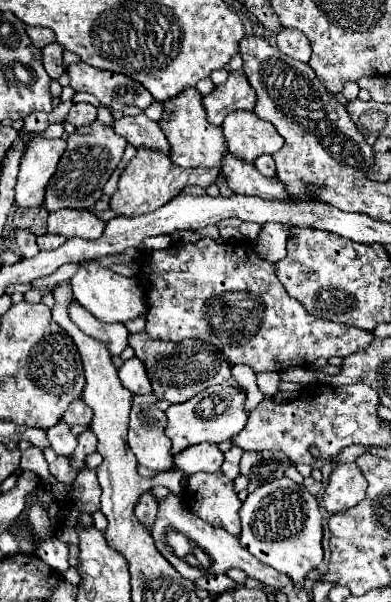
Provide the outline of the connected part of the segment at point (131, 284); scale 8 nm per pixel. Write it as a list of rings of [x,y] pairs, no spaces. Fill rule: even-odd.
[[[97,260],[79,262],[77,274],[71,278],[71,288],[73,288],[75,300],[83,308],[87,308],[91,314],[95,314],[95,318],[99,318],[103,322],[127,322],[145,310],[145,304],[141,300],[143,286],[139,284],[139,280],[119,276],[119,274],[111,272],[109,268],[101,266]]]

